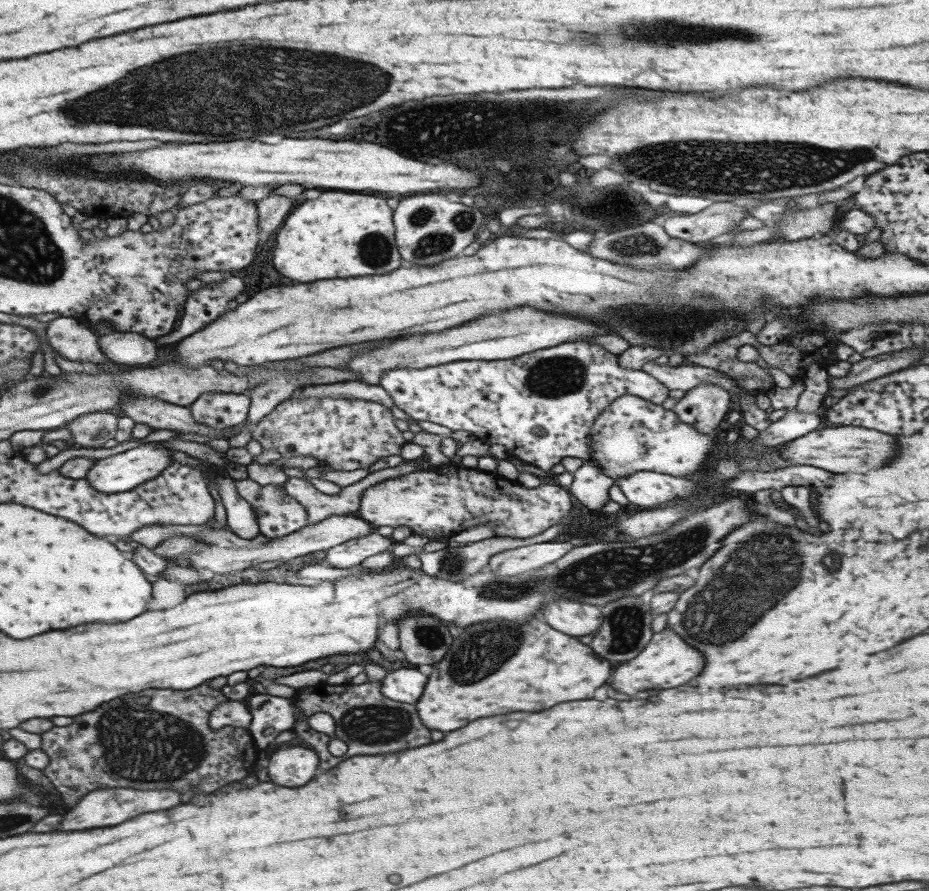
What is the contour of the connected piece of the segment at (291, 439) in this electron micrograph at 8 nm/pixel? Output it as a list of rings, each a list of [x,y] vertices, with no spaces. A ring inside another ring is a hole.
[[[287,399],[272,410],[261,422],[252,428],[251,439],[262,445],[263,449],[276,449],[280,456],[313,456],[320,466],[332,470],[368,469],[383,456],[400,454],[404,445],[402,432],[394,424],[391,410],[372,401],[349,399]]]

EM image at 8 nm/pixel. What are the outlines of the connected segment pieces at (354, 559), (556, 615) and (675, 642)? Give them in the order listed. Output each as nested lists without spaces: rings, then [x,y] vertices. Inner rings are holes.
[[[378,533],[368,534],[348,540],[326,551],[325,564],[332,568],[350,568],[362,564],[368,556],[391,551],[395,540],[391,537],[380,536]]]
[[[558,598],[548,604],[548,608],[542,610],[542,616],[546,624],[552,628],[568,634],[568,636],[588,636],[596,634],[598,628],[602,626],[602,614],[596,606],[588,606],[576,600],[566,600]],[[558,602],[558,606],[556,606]]]
[[[664,628],[659,633],[652,635],[652,640],[646,644],[646,648],[632,660],[620,664],[610,678],[610,684],[616,692],[622,694],[636,694],[640,690],[666,690],[666,688],[676,688],[680,684],[686,684],[694,676],[700,674],[704,668],[704,656],[700,656],[698,650],[690,648],[684,640],[678,638],[676,632],[670,628]]]

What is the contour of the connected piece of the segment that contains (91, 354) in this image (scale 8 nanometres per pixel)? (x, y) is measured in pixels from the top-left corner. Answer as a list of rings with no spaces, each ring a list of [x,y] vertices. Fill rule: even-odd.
[[[56,317],[48,323],[46,334],[53,350],[66,359],[112,363],[100,350],[99,335],[80,319]]]

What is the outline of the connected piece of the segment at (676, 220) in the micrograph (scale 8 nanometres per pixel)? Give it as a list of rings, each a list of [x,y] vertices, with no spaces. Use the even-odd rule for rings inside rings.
[[[716,202],[711,206],[708,206],[708,208],[691,215],[676,215],[669,213],[668,215],[663,215],[659,221],[662,228],[664,228],[672,238],[703,245],[704,242],[707,242],[711,238],[728,233],[732,228],[739,225],[745,216],[750,215],[749,212],[744,212],[744,208],[753,204],[756,203],[732,204],[732,202]]]

